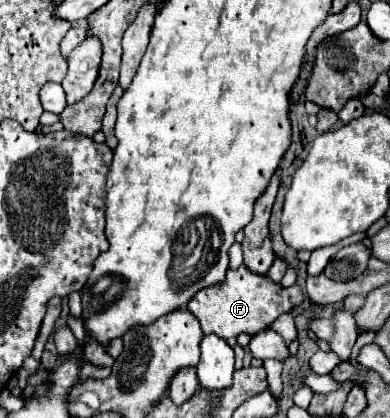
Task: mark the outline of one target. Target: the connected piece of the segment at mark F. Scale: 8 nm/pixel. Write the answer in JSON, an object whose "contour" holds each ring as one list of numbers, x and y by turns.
{"contour":[[240,266,236,270,228,270,226,282,202,288,188,302,188,310,198,318,202,332,206,336,216,334,228,340,228,338,236,338,240,332,258,334,260,330,268,328,280,314,290,312,300,302,302,302,302,292,298,284,290,288,282,288,280,284,274,284,270,278,254,274,246,266]]}

